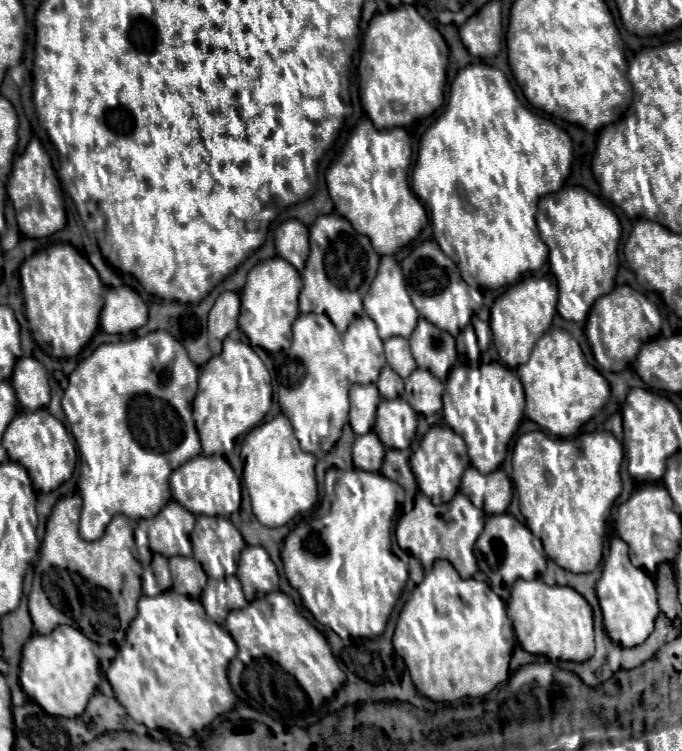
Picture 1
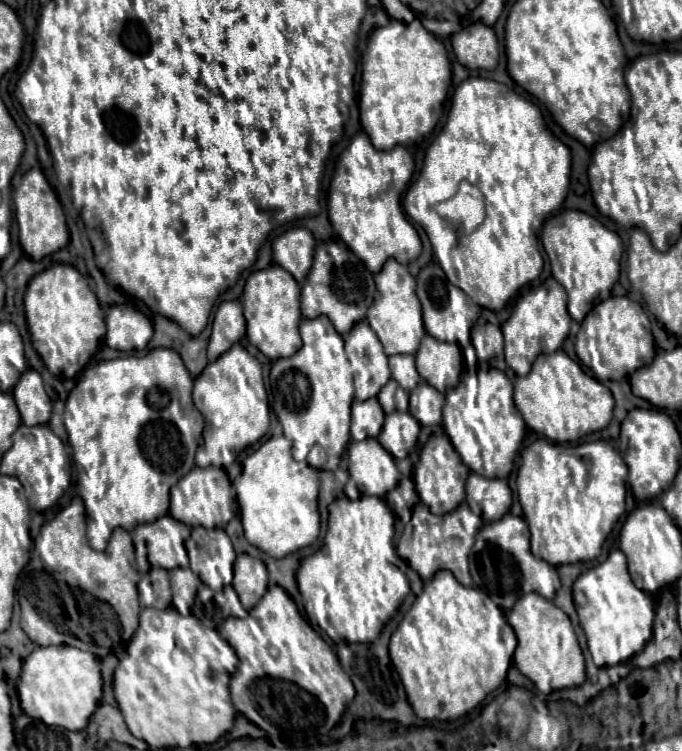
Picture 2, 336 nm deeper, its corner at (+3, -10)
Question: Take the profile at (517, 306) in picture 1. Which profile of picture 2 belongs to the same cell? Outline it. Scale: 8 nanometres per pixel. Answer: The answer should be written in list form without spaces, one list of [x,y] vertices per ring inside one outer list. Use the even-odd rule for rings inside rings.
[[[548,278],[539,287],[527,290],[523,296],[517,298],[513,314],[501,326],[507,366],[517,376],[526,376],[537,354],[555,352],[561,348],[563,340],[569,334],[569,326],[571,326],[571,318],[567,314],[567,294],[559,282],[554,278]]]

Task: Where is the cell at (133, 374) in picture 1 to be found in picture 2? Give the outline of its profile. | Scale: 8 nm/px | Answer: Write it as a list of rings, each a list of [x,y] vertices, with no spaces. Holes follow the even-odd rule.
[[[155,348],[145,358],[129,356],[129,358],[105,360],[105,362],[99,362],[95,366],[87,366],[81,374],[81,380],[71,390],[71,394],[67,398],[67,404],[65,404],[65,428],[67,428],[67,434],[69,434],[69,444],[73,448],[73,462],[75,462],[75,468],[77,468],[77,490],[79,490],[79,496],[83,498],[83,502],[85,502],[85,508],[87,508],[87,538],[89,538],[89,546],[93,546],[95,550],[105,550],[107,548],[111,532],[117,526],[121,526],[125,530],[133,530],[137,524],[149,524],[149,522],[155,522],[157,518],[167,514],[167,510],[169,510],[169,490],[179,478],[183,478],[195,466],[195,452],[197,452],[197,446],[199,446],[199,440],[201,440],[201,430],[203,430],[203,416],[193,406],[191,388],[193,388],[193,376],[185,368],[181,356],[171,348]]]

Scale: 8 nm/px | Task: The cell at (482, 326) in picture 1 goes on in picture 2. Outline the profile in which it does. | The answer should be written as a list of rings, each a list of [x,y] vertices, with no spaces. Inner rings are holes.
[[[493,324],[475,326],[471,332],[471,340],[473,340],[472,346],[477,350],[477,360],[481,362],[487,362],[503,354],[503,338],[501,338],[499,326],[493,326]]]

